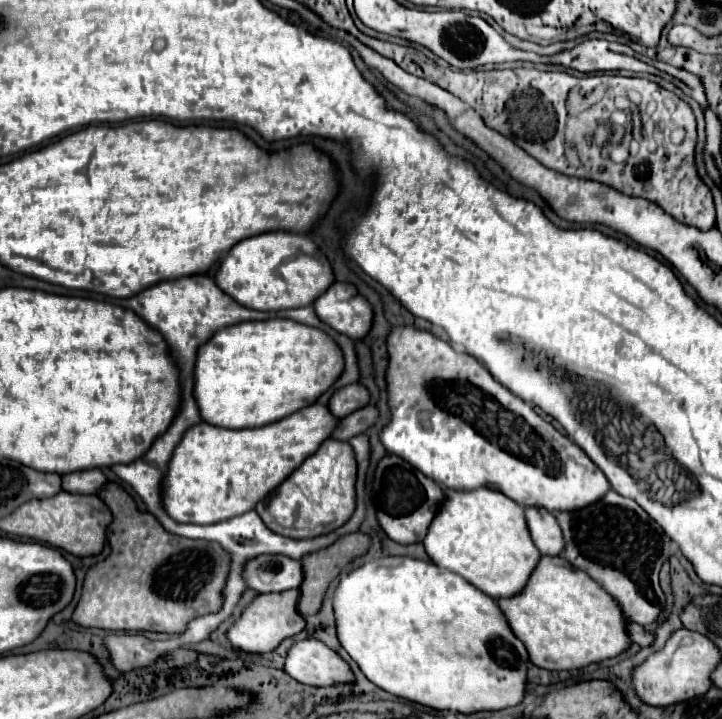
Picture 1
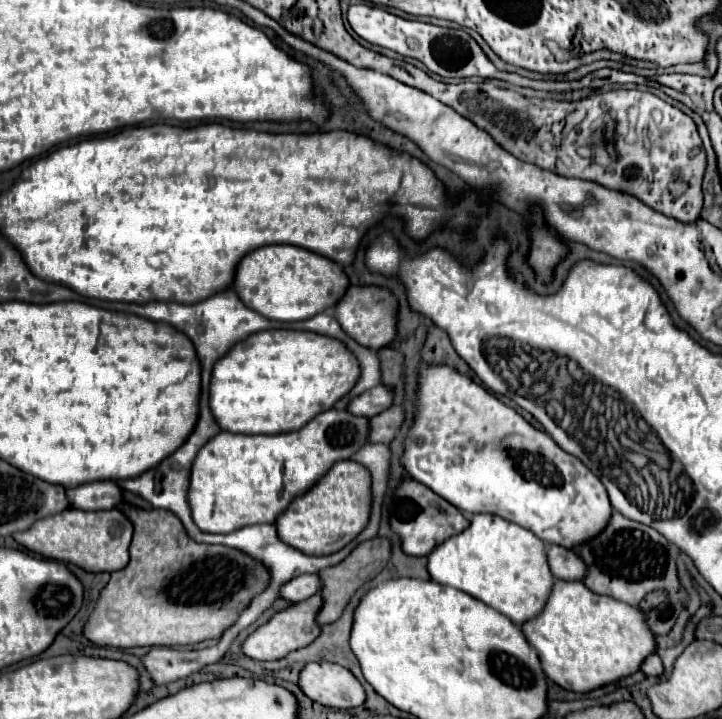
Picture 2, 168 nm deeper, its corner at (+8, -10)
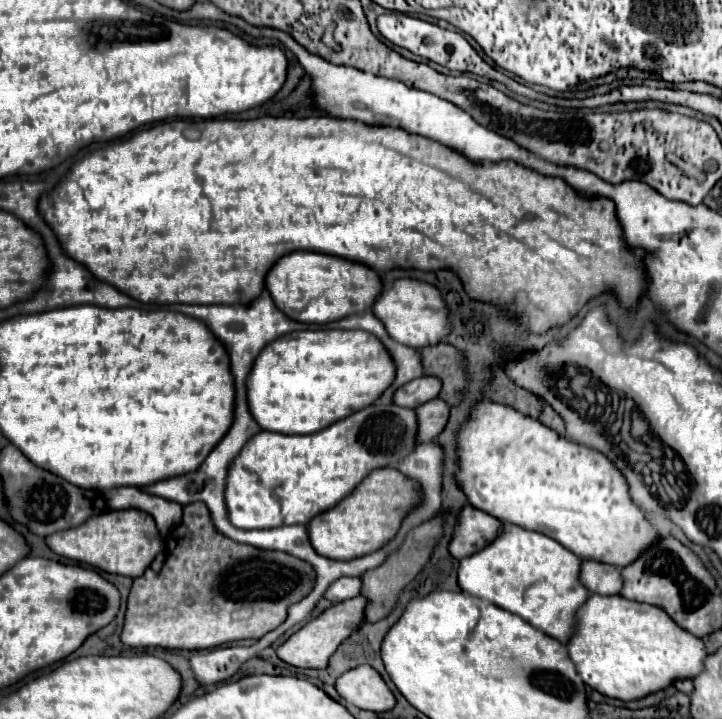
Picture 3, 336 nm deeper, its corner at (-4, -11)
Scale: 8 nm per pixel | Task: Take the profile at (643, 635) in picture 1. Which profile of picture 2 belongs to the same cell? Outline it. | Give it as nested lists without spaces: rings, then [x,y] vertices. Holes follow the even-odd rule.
[[[654,653],[654,655],[650,655],[646,661],[644,661],[644,665],[642,665],[642,671],[644,671],[644,675],[652,675],[652,677],[658,677],[658,675],[662,675],[664,673],[664,667],[662,667],[662,661],[660,661],[660,657]]]

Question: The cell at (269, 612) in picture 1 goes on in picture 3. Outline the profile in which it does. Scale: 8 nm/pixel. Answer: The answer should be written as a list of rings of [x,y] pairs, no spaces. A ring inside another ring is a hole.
[[[356,596],[352,600],[344,600],[340,604],[330,606],[320,616],[312,618],[306,626],[302,626],[298,632],[294,632],[284,644],[280,644],[276,648],[278,658],[284,660],[286,664],[298,666],[298,668],[324,668],[328,664],[328,658],[338,648],[338,644],[344,638],[348,638],[362,624],[364,606],[366,606],[366,600],[362,596]]]

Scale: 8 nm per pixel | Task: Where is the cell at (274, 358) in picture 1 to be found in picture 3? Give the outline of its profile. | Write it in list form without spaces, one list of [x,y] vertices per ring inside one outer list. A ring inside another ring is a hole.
[[[300,330],[270,342],[254,360],[246,378],[246,400],[262,430],[280,434],[312,434],[372,404],[394,378],[394,362],[380,340],[364,330]]]

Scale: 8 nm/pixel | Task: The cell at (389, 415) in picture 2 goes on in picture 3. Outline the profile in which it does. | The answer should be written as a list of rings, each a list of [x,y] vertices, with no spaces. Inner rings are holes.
[[[434,398],[426,404],[420,404],[416,408],[416,440],[418,442],[432,442],[436,438],[436,434],[444,428],[448,420],[448,406]]]

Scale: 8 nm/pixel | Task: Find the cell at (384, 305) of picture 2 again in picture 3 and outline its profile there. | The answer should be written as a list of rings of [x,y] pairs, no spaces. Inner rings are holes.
[[[410,278],[396,280],[392,288],[386,288],[380,292],[376,302],[372,304],[372,314],[384,324],[392,340],[404,346],[412,346],[412,348],[438,344],[450,332],[448,312],[446,312],[440,292],[434,286],[420,280],[410,280]]]

